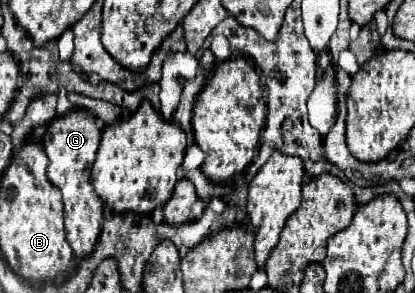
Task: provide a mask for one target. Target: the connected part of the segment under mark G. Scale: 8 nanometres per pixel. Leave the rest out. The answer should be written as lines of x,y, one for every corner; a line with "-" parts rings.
69,110
65,116
55,118
47,126
43,138
43,148
49,160
47,178
63,194
65,234
77,258
83,258
83,254
91,254
95,242
99,240
103,224
103,202
99,200
99,196
95,196
95,190
91,186
91,168
95,162
99,140
101,130
97,128
95,118
87,110

